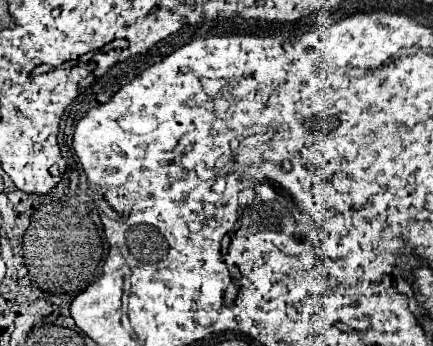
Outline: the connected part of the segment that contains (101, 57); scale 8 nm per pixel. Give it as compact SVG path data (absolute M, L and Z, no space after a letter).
M129 47L124 50L111 50L105 54L97 53L92 59L97 67L93 74L98 78L102 77L112 66L127 60L125 55L129 55Z

